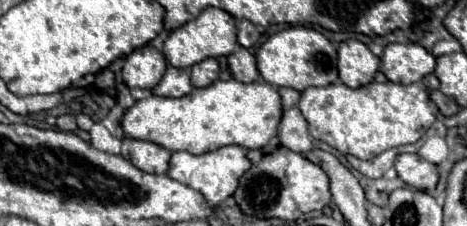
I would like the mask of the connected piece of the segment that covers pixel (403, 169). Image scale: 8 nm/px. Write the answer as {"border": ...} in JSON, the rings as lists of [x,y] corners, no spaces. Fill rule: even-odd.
{"border":[[[401,153],[395,159],[395,169],[397,175],[411,187],[415,189],[425,189],[425,191],[435,191],[439,173],[437,167],[429,161],[425,161],[423,157],[415,155],[415,153]]]}

